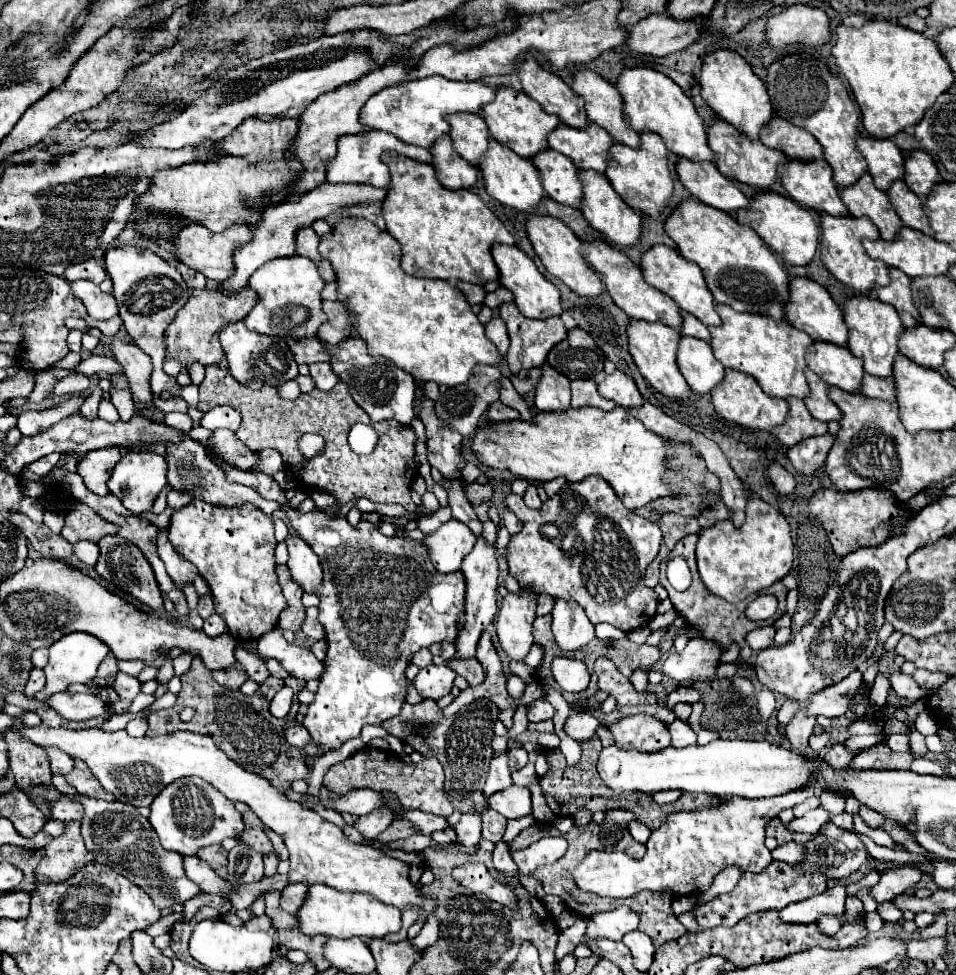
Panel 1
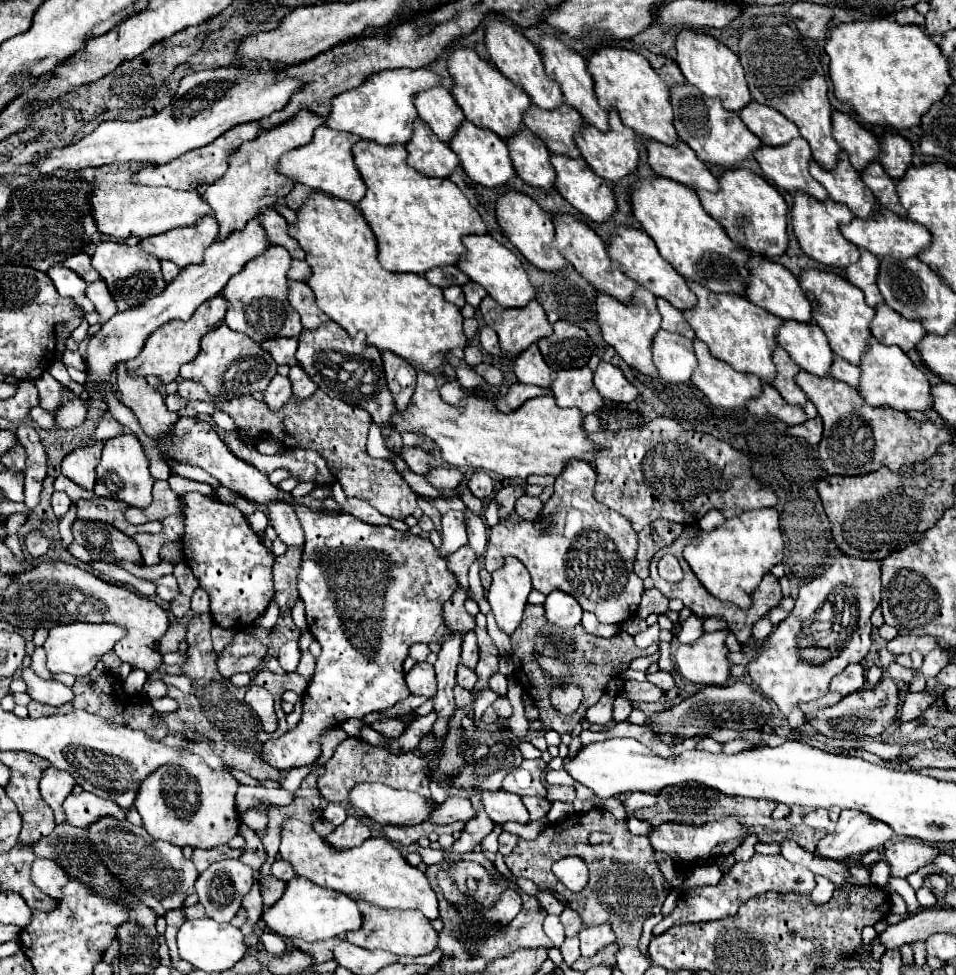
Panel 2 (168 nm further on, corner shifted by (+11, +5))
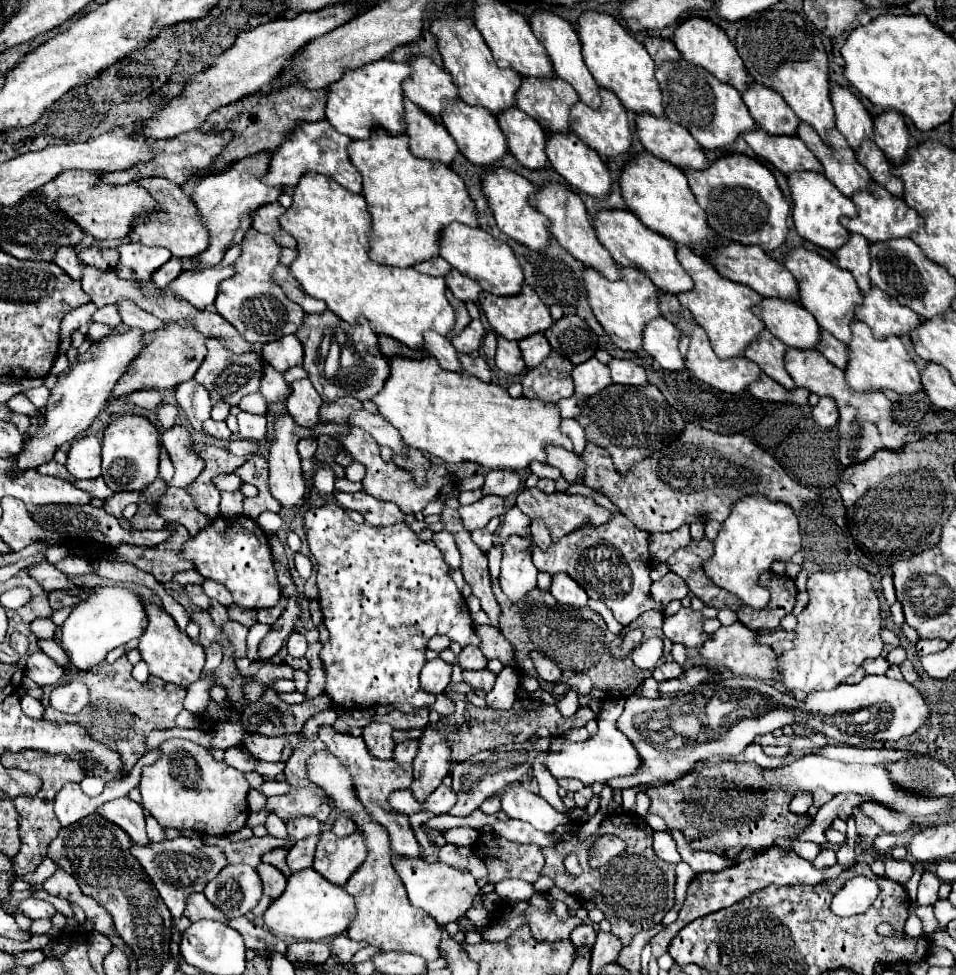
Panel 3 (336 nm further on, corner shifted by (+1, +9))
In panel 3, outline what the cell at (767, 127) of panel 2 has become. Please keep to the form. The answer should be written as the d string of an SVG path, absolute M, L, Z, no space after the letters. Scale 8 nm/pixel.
M753 83L745 93L743 101L749 107L751 117L769 135L795 135L799 127L797 115L785 103L785 99L759 83Z

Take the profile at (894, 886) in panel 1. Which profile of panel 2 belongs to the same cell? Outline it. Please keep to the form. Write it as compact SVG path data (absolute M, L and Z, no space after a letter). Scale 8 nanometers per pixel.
M897 841L897 843L891 843L885 847L885 859L891 865L891 877L907 877L909 873L915 873L917 869L921 869L923 865L933 861L937 855L939 855L937 847L923 845L921 841Z

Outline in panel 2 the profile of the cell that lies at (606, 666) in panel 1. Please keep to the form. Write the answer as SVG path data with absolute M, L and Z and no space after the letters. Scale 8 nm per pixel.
M627 681L625 683L625 695L635 703L635 701L657 701L665 693L659 691L659 687L651 685L649 681L643 681L643 683Z

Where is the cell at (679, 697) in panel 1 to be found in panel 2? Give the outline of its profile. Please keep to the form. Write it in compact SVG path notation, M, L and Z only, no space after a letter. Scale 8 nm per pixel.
M665 671L649 673L649 675L647 675L647 681L649 681L649 683L653 683L653 685L657 685L657 687L661 687L663 691L669 691L669 689L675 685L673 677L671 677L669 673L665 673Z

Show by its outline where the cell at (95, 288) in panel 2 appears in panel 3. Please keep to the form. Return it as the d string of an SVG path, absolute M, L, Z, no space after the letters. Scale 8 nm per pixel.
M133 301L127 303L127 305L117 303L117 311L119 311L123 323L133 325L133 327L141 327L143 331L155 331L155 329L161 329L163 327L163 321L161 319L157 319L155 315L143 311Z

